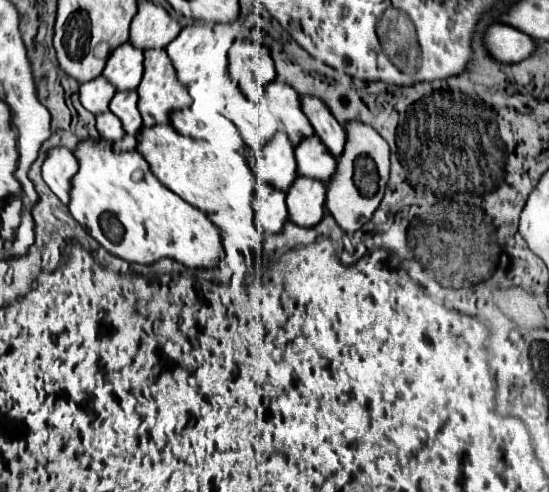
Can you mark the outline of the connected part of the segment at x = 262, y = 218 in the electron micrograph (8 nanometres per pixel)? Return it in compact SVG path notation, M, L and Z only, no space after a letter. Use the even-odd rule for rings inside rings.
M265 182L257 184L253 208L255 208L257 226L265 234L279 234L285 222L289 220L285 194L281 194L279 190L273 190L273 186L265 186Z

